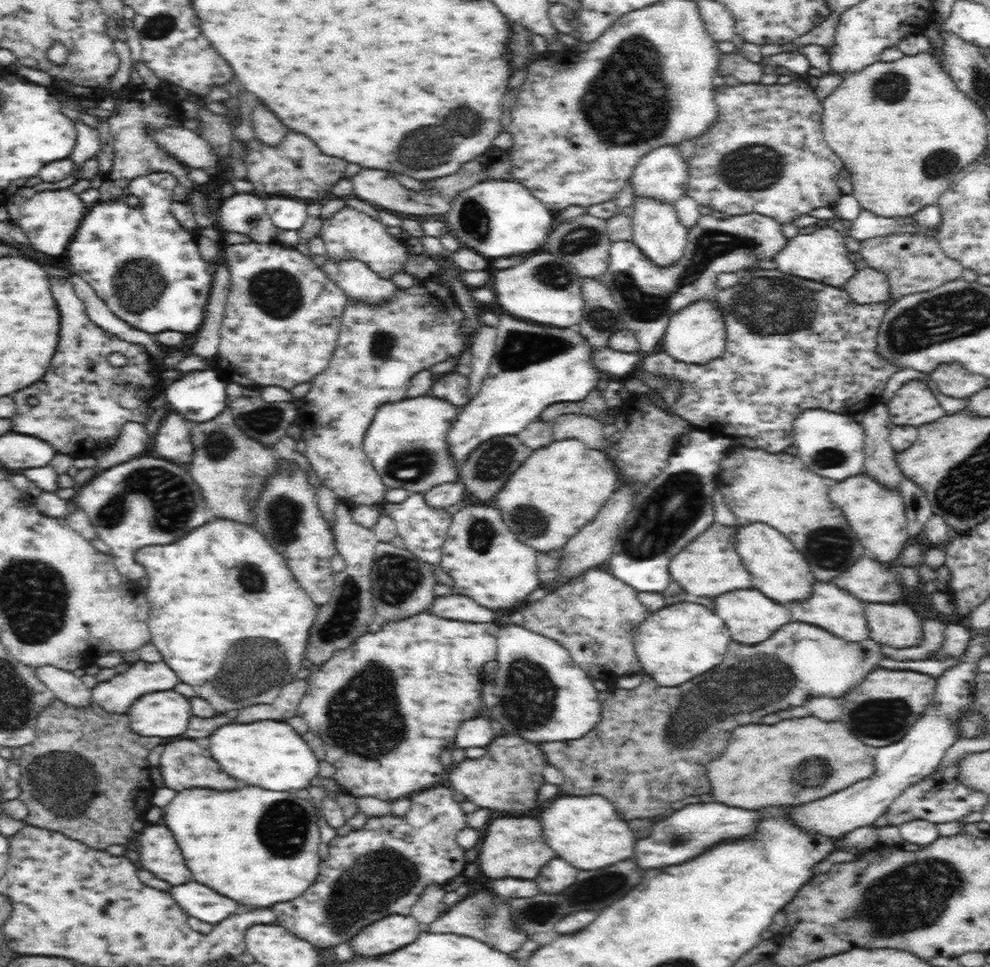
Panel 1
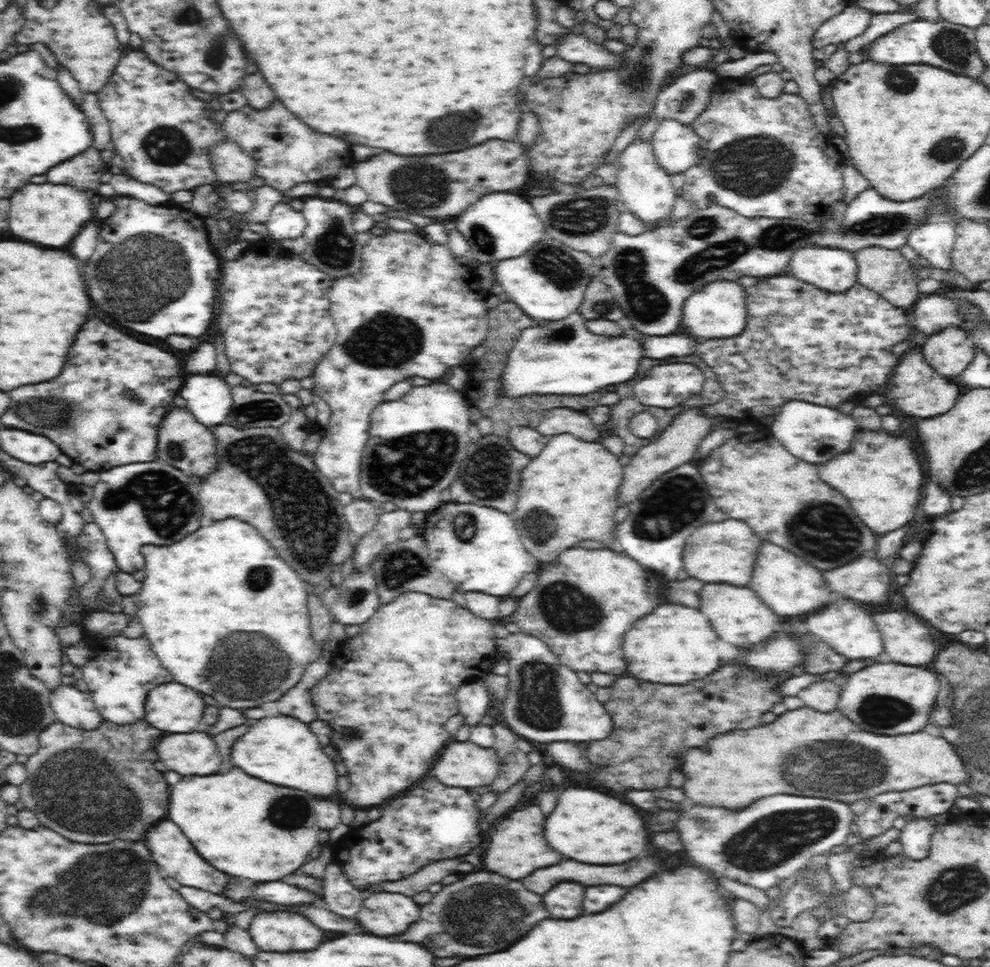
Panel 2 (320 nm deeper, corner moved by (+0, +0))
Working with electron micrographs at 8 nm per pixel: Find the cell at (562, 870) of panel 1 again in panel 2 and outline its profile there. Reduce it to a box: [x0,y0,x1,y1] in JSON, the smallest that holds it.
[544,882,584,918]

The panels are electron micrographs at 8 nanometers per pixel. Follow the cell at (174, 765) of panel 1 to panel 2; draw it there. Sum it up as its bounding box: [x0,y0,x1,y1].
[156,732,222,778]

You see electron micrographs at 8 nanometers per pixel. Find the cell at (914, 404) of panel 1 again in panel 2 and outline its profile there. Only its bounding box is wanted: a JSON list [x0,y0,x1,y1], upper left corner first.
[885,348,962,418]

